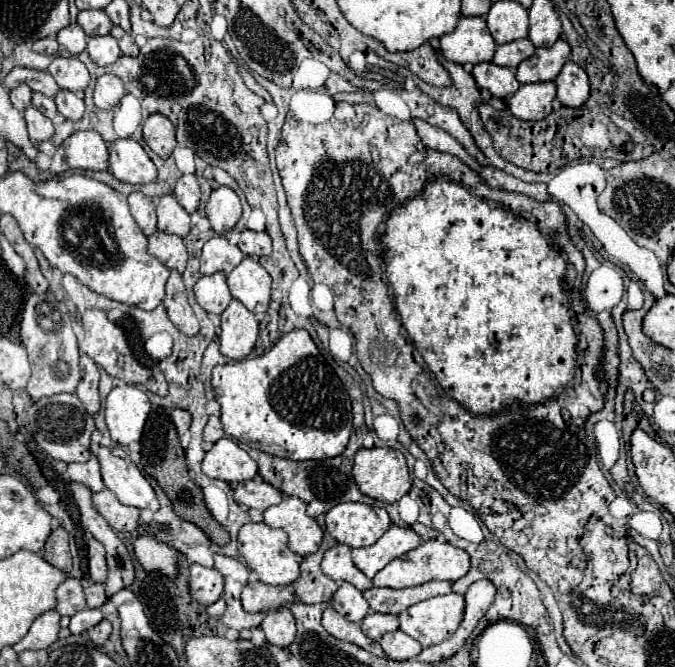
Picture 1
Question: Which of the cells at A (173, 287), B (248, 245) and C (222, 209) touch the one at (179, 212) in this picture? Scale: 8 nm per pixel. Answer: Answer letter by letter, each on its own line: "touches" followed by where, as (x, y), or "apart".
A: apart
B: apart
C: apart

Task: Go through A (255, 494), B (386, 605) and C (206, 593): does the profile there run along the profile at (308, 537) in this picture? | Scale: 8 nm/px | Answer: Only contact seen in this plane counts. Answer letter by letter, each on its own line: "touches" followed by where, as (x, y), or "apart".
A: touches (272, 505)
B: apart
C: apart

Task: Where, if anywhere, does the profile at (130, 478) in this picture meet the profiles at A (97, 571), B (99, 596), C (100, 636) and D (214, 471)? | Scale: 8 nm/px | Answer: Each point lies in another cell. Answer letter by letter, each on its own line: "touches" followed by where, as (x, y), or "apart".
A: apart
B: apart
C: apart
D: apart

